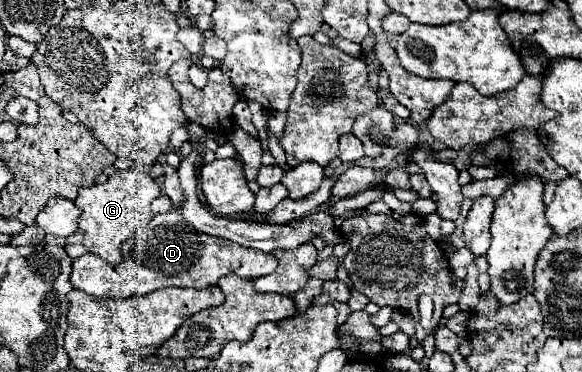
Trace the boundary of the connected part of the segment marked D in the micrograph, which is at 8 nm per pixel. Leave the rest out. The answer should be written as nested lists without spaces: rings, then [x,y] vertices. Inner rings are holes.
[[[177,211],[155,215],[143,231],[137,231],[133,233],[133,237],[127,237],[127,241],[123,241],[121,253],[121,263],[107,263],[91,253],[73,259],[71,285],[93,297],[107,299],[145,295],[161,287],[205,289],[209,285],[217,285],[217,281],[227,273],[255,279],[277,269],[275,255],[235,245],[229,239],[199,233],[193,227],[185,225],[183,217]]]

